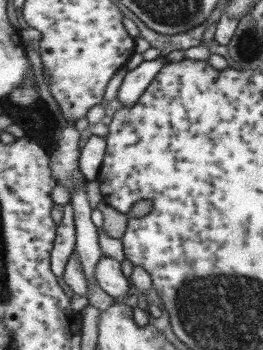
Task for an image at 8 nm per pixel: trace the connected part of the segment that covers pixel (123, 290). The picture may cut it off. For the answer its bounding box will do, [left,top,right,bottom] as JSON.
[96,255,130,298]

